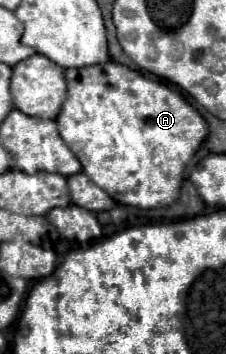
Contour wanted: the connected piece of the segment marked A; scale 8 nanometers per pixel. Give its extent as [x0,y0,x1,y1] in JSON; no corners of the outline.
[56,60,208,208]

